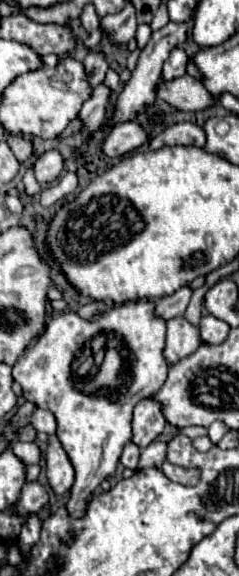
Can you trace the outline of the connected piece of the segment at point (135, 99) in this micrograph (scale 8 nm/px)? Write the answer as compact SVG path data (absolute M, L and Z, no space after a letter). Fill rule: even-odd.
M193 17L187 21L187 23L167 23L165 27L153 31L147 47L141 51L139 55L139 61L137 61L137 67L133 69L131 73L131 79L127 81L127 85L123 87L123 91L119 93L117 101L115 101L115 109L113 109L113 119L111 119L111 125L119 125L119 123L125 123L125 121L133 121L139 113L147 111L149 107L153 107L157 95L155 95L155 87L159 85L159 75L161 75L161 65L163 61L169 57L171 49L173 47L181 47L189 35L193 27Z

